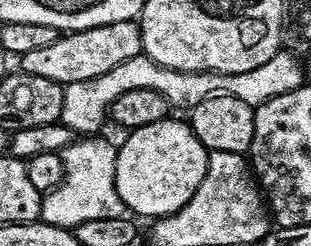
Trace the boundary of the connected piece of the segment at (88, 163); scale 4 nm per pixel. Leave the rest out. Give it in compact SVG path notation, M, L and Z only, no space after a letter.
M89 137L86 141L74 140L61 153L65 165L65 180L41 198L40 220L72 229L87 219L115 219L122 216L123 206L119 191L115 187L115 167L117 166L116 144L104 141L101 137Z

